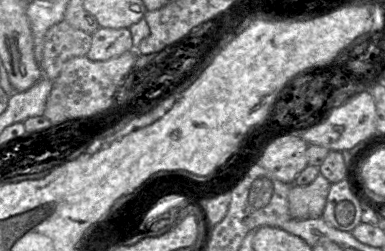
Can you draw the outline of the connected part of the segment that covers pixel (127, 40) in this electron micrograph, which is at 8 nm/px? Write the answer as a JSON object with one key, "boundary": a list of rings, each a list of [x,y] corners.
{"boundary":[[[100,27],[95,33],[92,34],[91,48],[86,56],[92,61],[106,61],[127,51],[135,51],[129,28]]]}

